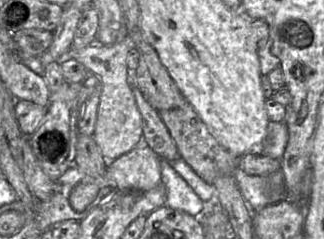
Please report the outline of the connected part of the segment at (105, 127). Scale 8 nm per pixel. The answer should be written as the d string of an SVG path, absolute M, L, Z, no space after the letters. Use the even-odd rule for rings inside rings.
M129 35L121 42L114 45L103 45L97 41L81 49L71 48L60 60L54 61L61 64L74 59L83 64L90 73L97 75L102 82L102 92L97 112L97 120L92 137L99 146L107 161L113 161L128 153L137 145L142 144L142 119L137 107L132 90L132 72L127 67L127 55L135 48Z

